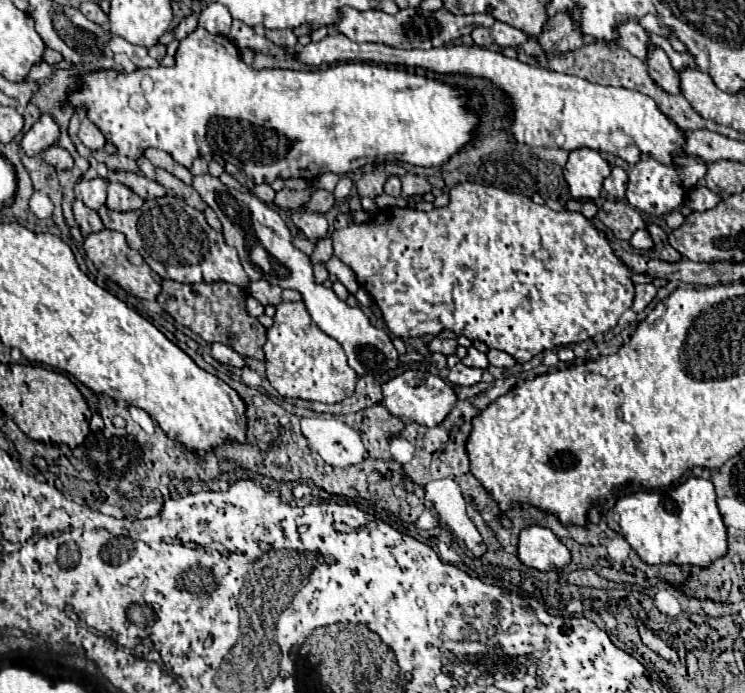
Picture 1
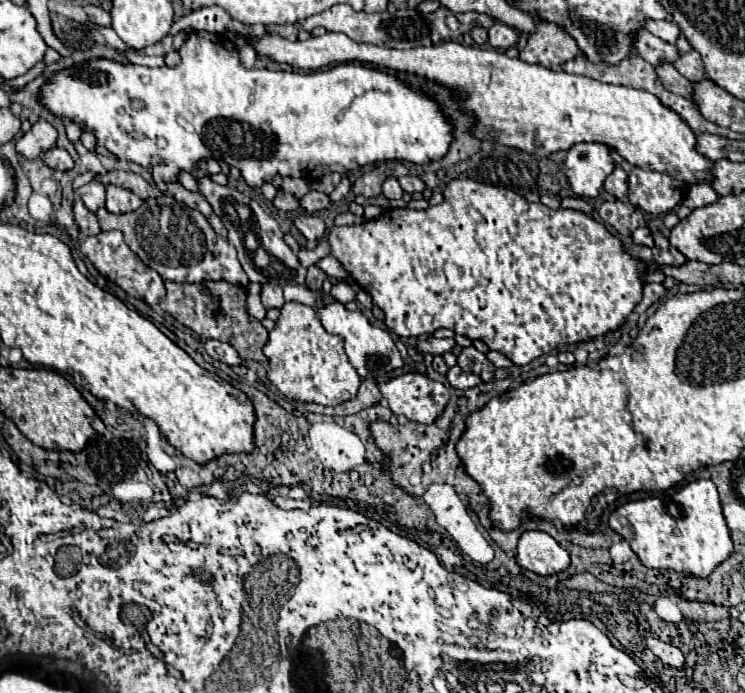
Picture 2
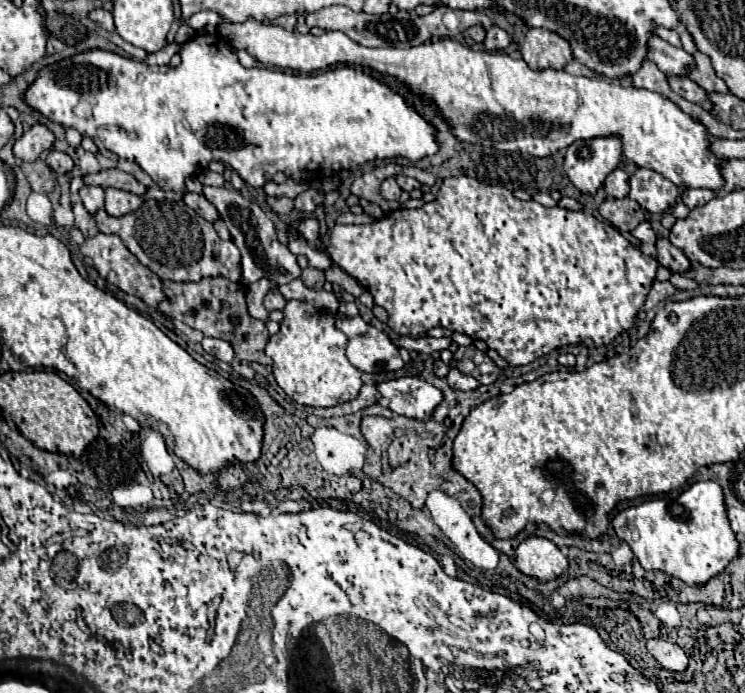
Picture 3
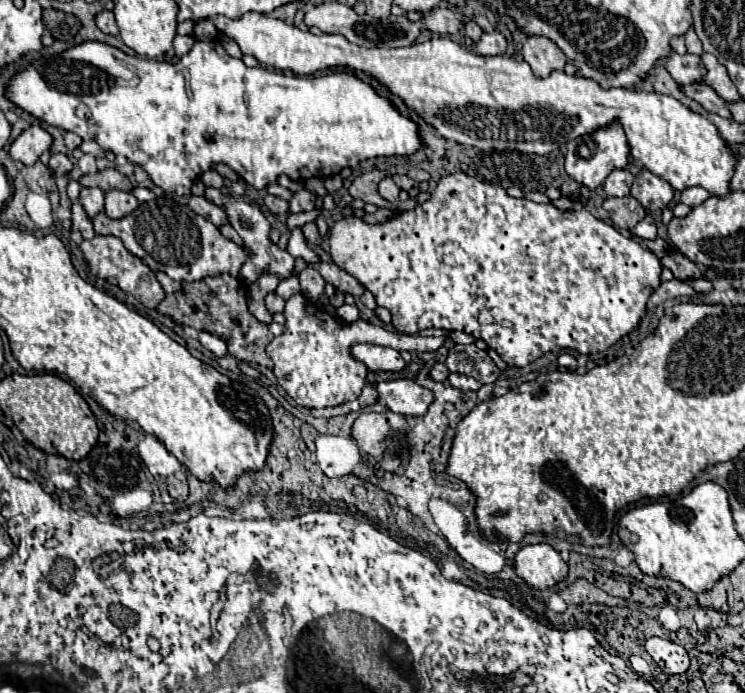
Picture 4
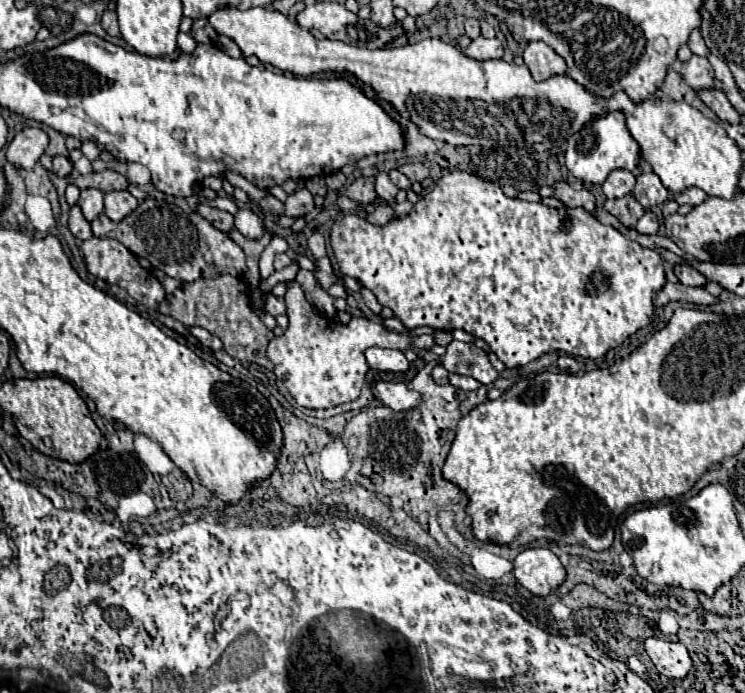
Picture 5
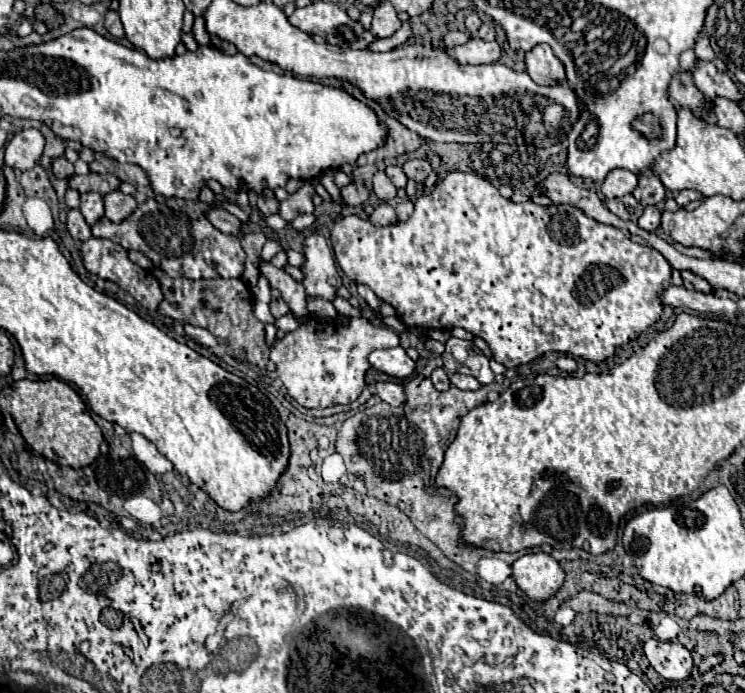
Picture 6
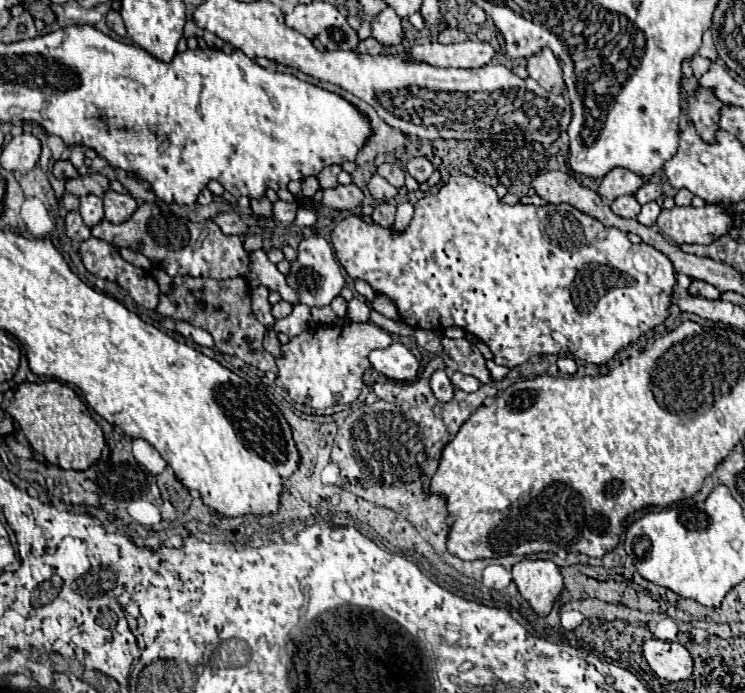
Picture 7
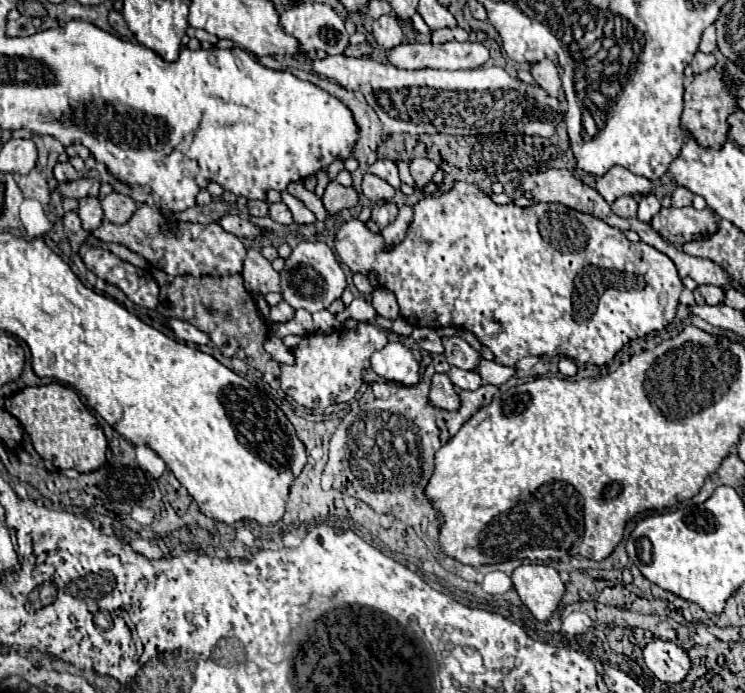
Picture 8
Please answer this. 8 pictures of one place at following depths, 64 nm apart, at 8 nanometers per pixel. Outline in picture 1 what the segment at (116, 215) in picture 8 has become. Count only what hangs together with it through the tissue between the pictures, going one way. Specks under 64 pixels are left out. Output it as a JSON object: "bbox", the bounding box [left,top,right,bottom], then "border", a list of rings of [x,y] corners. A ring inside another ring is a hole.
{"bbox":[106,182,144,212],"border":[[[110,182],[108,184],[108,200],[106,206],[110,210],[118,210],[118,212],[128,212],[128,210],[138,210],[144,204],[144,200],[134,194],[128,186],[120,184],[120,182]]]}

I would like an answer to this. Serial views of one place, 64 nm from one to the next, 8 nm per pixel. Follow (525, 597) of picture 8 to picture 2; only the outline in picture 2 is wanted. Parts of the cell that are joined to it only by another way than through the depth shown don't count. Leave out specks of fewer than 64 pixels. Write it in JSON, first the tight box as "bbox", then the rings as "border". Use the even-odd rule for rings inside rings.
{"bbox":[516,530,570,576],"border":[[[526,530],[518,540],[516,562],[526,570],[548,576],[566,570],[570,556],[548,532]]]}

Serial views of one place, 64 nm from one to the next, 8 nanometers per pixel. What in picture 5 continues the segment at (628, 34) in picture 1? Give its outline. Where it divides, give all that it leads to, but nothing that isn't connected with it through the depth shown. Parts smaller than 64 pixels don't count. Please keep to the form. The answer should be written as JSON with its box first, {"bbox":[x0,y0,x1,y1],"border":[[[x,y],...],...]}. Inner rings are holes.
{"bbox":[678,56,720,90],"border":[[[692,56],[688,62],[680,62],[678,72],[684,78],[684,82],[694,90],[700,90],[700,88],[720,90],[720,82],[714,80],[712,76],[712,66],[702,56]]]}

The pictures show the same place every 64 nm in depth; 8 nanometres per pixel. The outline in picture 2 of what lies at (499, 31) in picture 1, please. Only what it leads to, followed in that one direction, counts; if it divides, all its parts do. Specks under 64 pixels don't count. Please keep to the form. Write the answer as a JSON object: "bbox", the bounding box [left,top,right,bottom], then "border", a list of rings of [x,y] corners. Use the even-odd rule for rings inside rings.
{"bbox":[488,22,518,48],"border":[[[494,22],[494,26],[488,30],[488,36],[490,36],[490,44],[494,48],[510,48],[510,46],[516,46],[518,42],[518,30],[506,26],[506,24],[500,24],[500,22]]]}

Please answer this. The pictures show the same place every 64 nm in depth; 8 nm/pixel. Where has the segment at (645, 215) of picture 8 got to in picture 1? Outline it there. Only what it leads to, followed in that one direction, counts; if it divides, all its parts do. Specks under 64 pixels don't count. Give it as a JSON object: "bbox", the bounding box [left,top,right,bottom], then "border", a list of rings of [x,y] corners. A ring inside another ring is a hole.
{"bbox":[630,230,652,250],"border":[[[636,230],[634,236],[630,238],[630,246],[636,250],[652,250],[652,238],[648,236],[646,230]]]}

